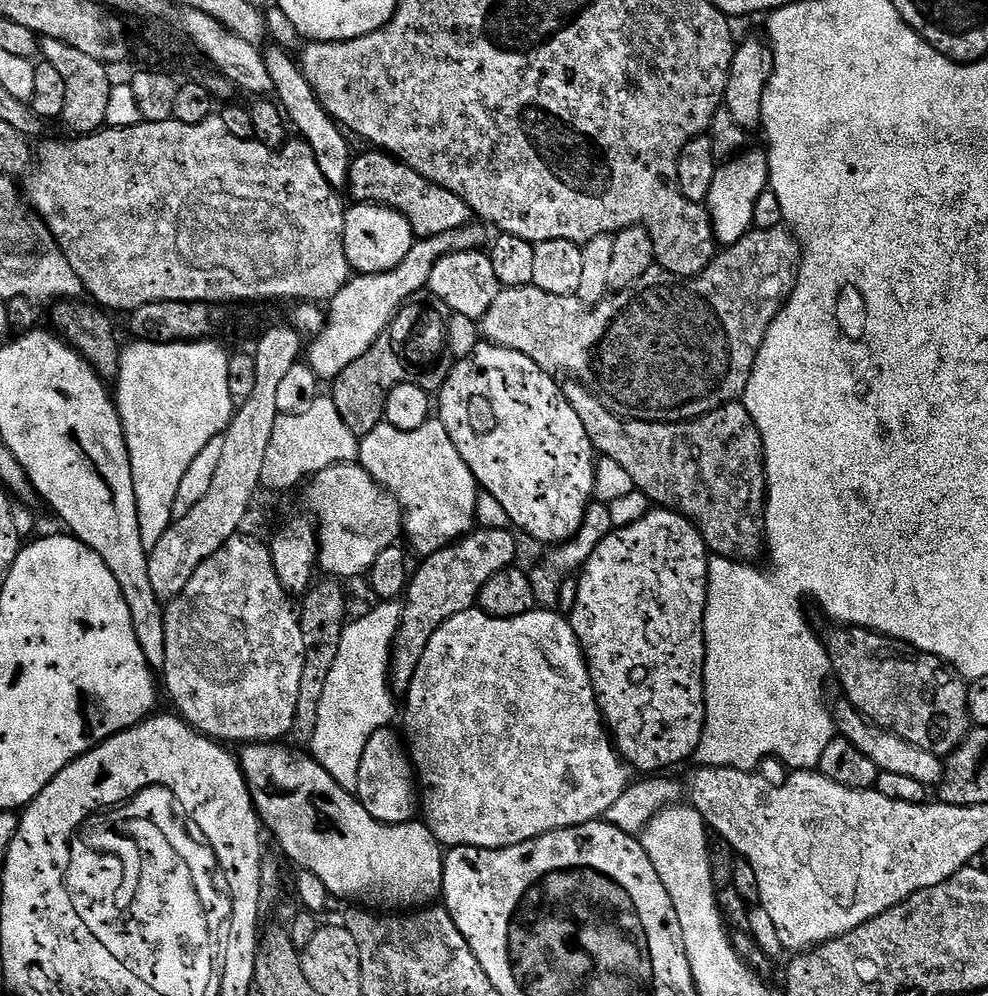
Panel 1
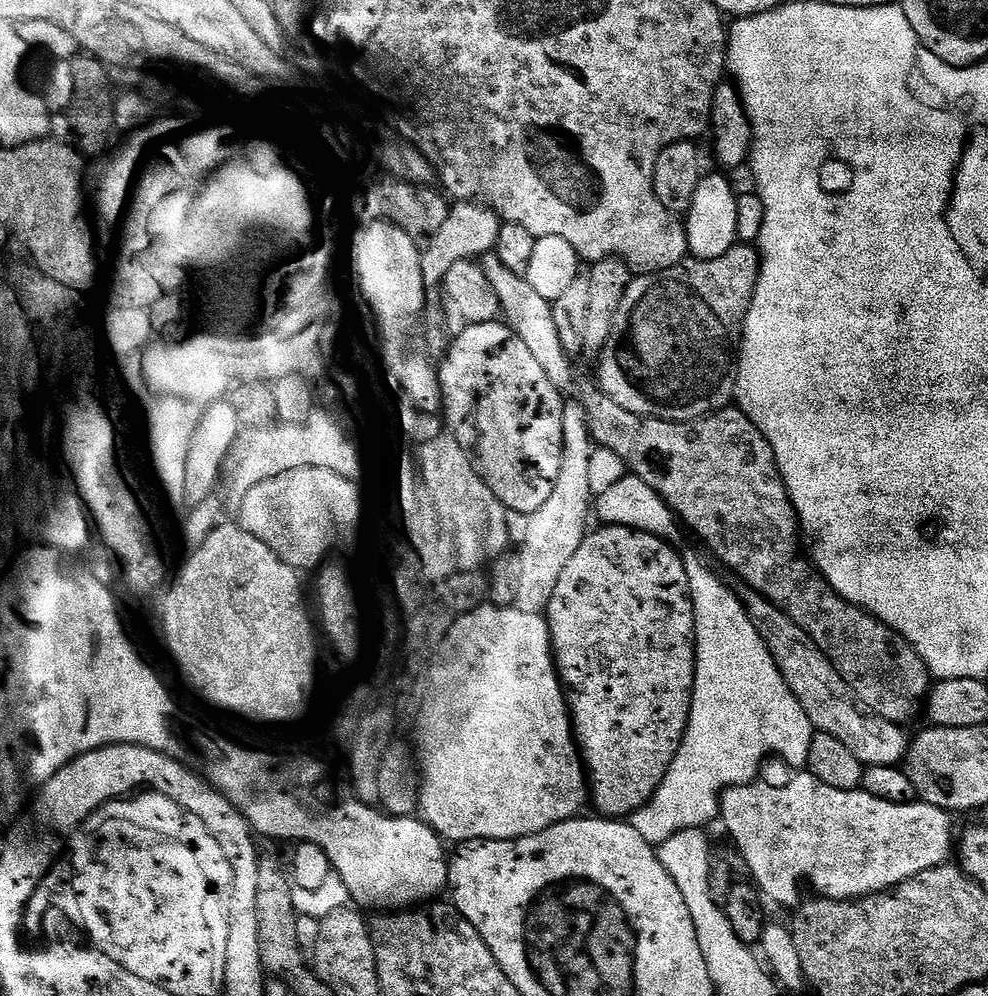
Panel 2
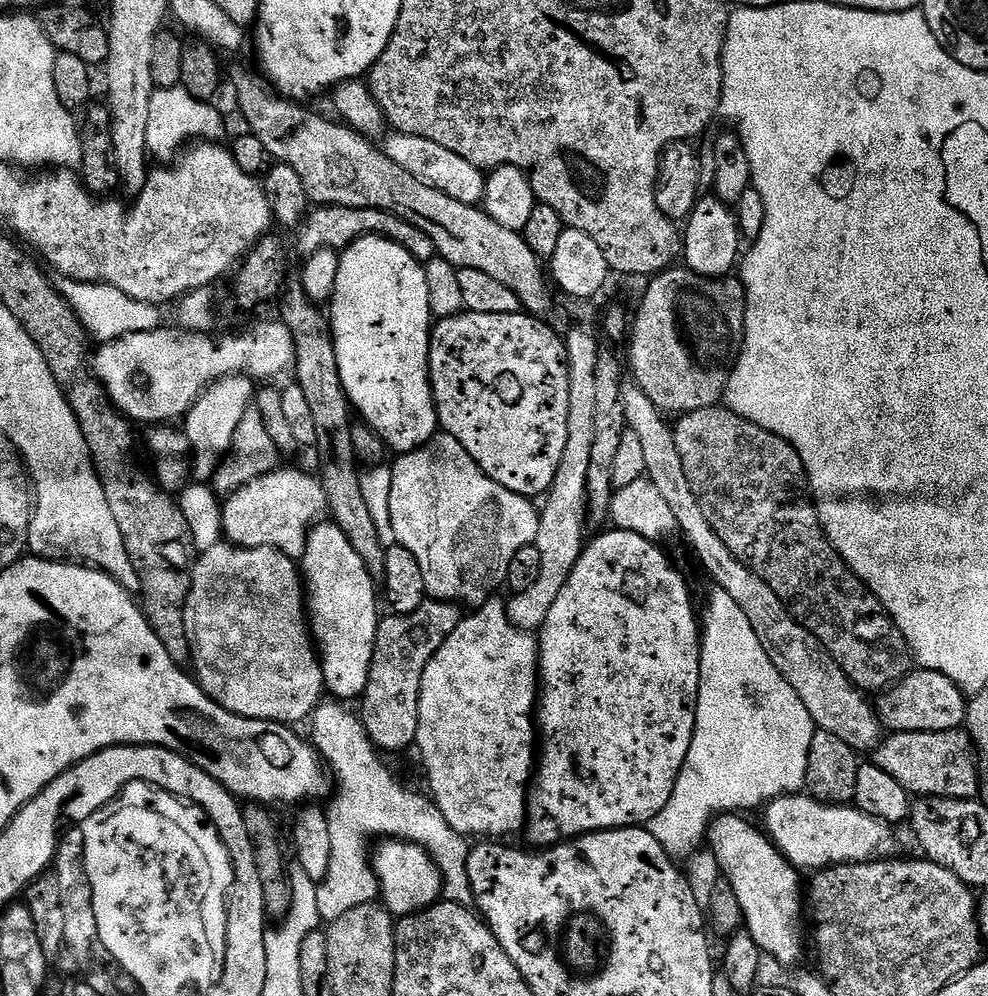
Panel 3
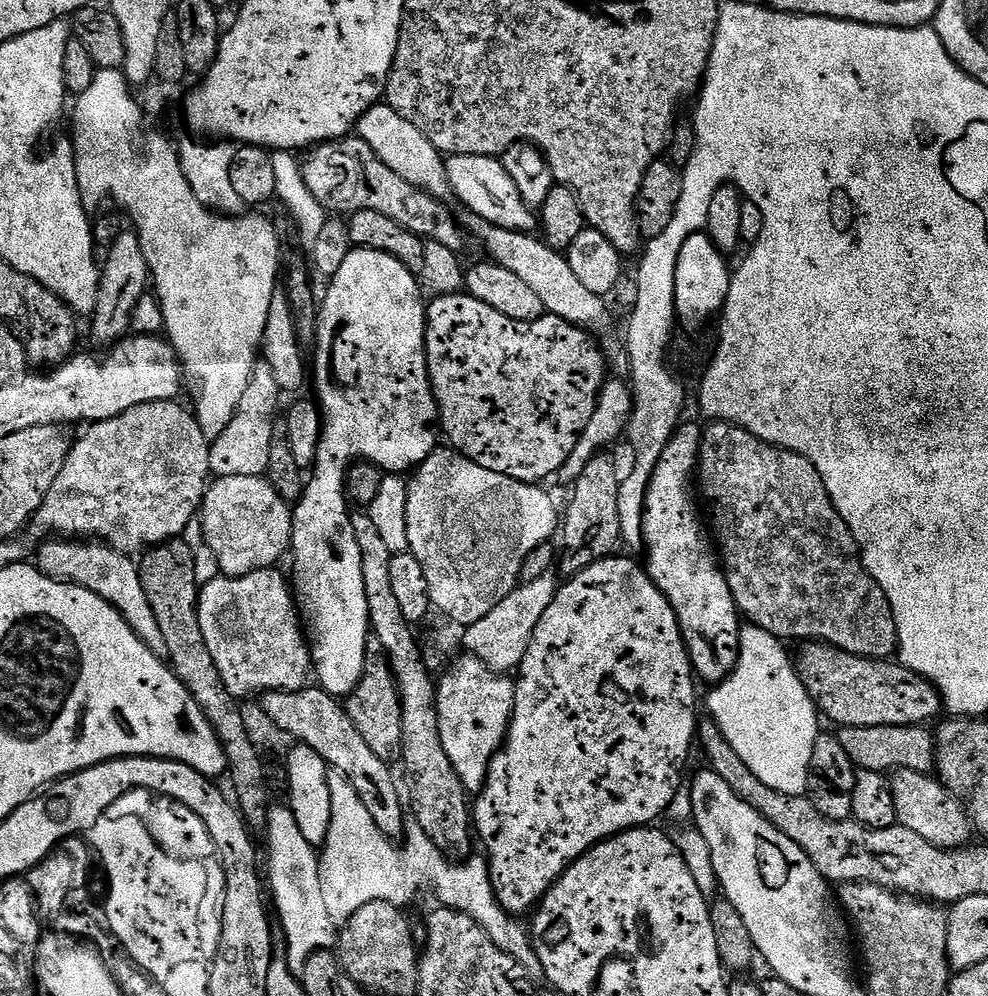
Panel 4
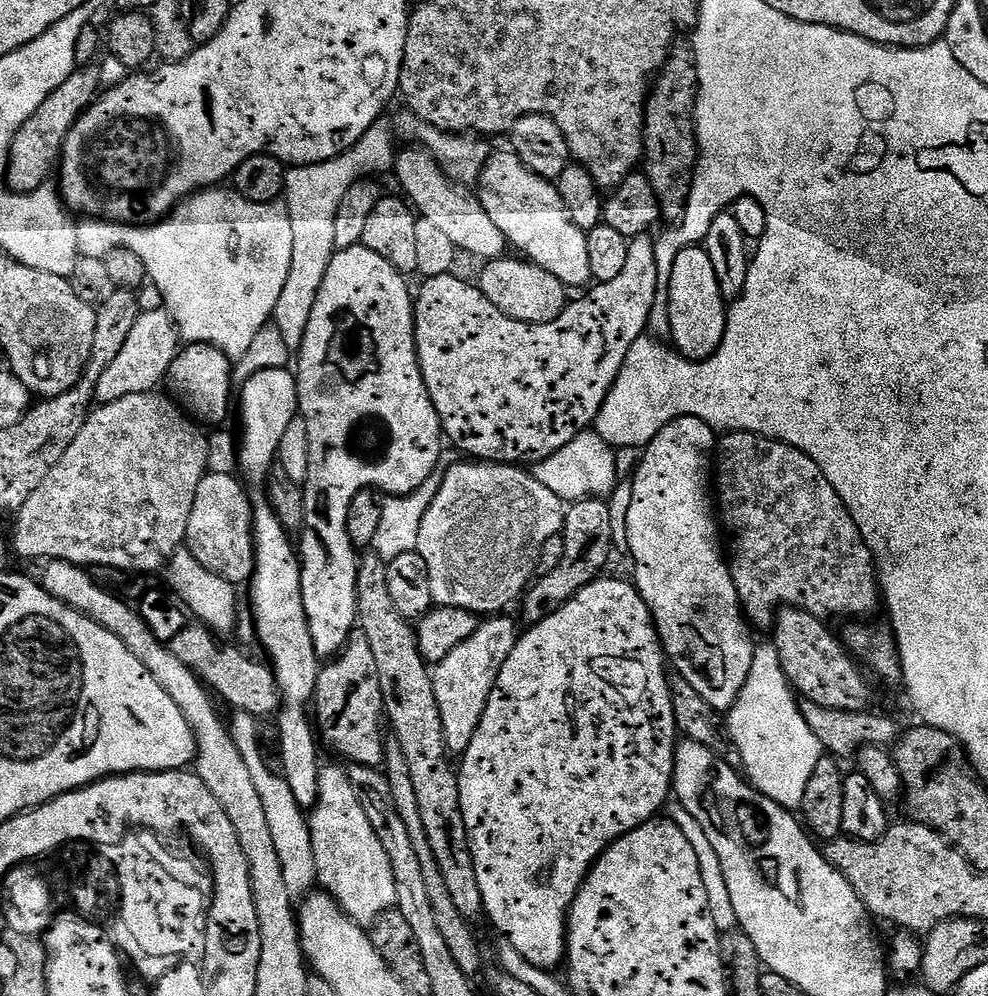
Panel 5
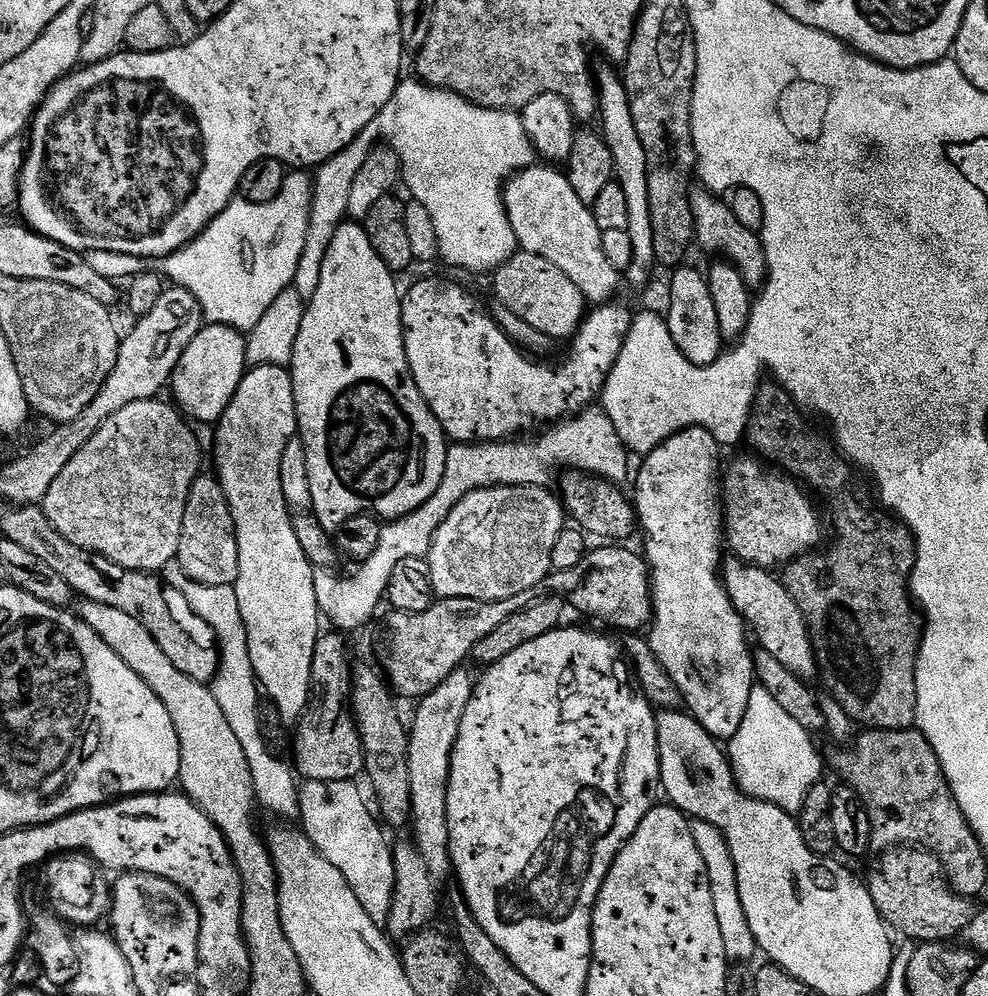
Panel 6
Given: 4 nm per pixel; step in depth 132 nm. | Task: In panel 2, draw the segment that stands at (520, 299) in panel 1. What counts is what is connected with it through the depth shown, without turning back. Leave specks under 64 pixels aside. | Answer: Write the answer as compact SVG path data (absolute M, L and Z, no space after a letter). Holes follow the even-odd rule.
M740 242L724 256L713 260L689 258L674 274L663 277L664 284L656 288L660 296L644 296L641 300L639 297L634 308L636 360L640 363L636 384L620 364L609 366L608 377L602 383L603 391L618 402L622 410L630 410L635 416L652 416L656 420L695 422L713 412L721 412L737 399L744 325L748 322L762 267L761 253L752 248L755 247L751 243Z

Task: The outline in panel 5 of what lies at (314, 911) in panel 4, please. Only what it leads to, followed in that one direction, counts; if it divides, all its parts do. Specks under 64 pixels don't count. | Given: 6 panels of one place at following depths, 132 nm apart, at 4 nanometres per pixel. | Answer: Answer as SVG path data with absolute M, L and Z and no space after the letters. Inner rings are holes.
M236 712L230 720L232 737L242 754L246 758L246 767L250 769L250 779L254 781L254 790L258 790L262 807L266 813L266 822L270 826L270 835L274 837L274 846L278 850L278 859L282 862L282 875L286 881L286 890L290 890L293 898L304 898L317 887L316 863L314 862L314 842L310 838L309 817L305 809L298 806L294 793L284 781L279 771L272 772L270 765L264 761L260 753L260 744L256 741L257 717Z

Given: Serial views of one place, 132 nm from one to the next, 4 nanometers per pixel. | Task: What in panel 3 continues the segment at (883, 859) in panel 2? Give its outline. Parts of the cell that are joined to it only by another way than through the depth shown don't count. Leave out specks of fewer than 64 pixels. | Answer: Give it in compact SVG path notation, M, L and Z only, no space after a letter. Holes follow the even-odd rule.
M789 794L769 800L763 812L763 831L797 870L819 870L837 864L866 864L869 860L888 858L895 853L892 852L896 848L896 836L892 833L895 831L855 806L823 804L810 794Z

